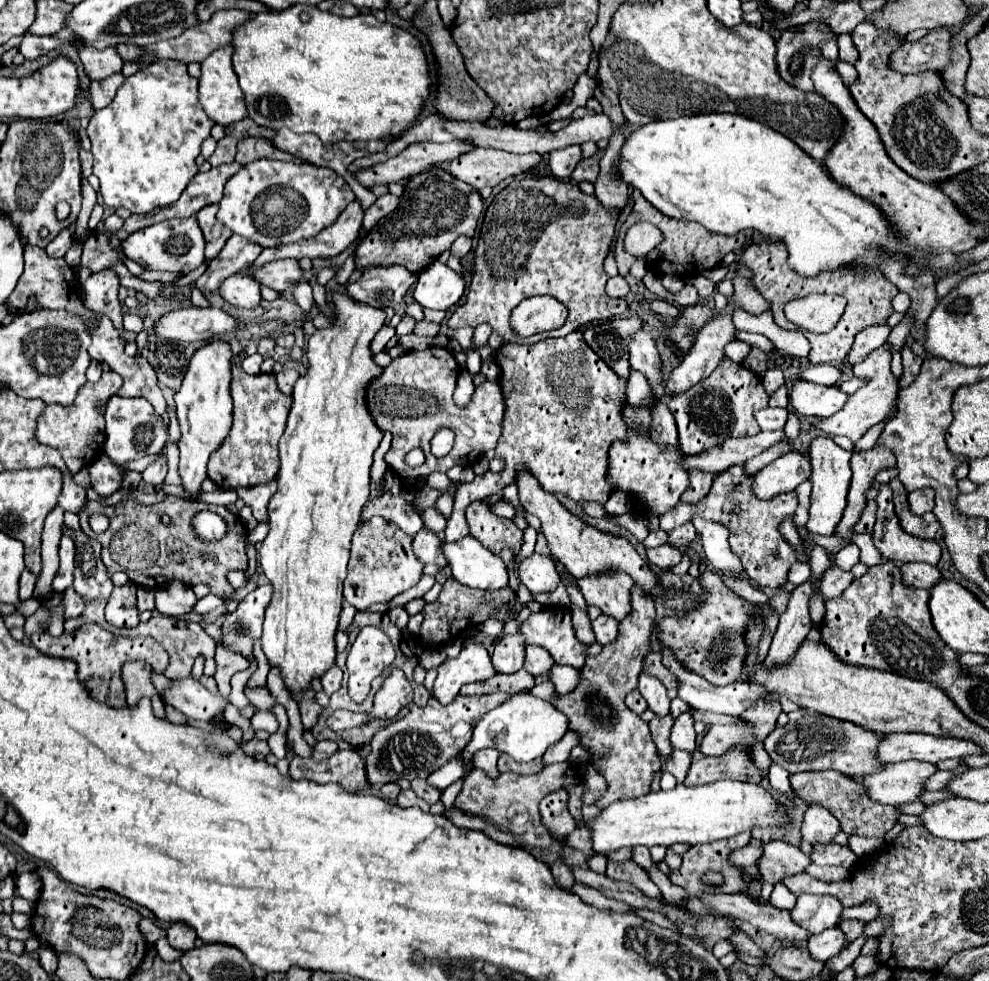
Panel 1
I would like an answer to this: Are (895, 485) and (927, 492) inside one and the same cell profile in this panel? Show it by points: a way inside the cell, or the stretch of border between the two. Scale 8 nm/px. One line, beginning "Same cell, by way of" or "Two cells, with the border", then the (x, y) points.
Two cells, with the border (909, 493), (908, 503), (912, 513), (915, 513), (917, 516), (924, 516), (926, 513), (933, 512)

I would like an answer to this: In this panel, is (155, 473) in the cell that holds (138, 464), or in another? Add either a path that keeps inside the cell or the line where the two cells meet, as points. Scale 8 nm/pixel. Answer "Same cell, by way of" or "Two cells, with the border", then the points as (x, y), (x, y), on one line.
Two cells, with the border (141, 472), (144, 471), (144, 469), (146, 469), (146, 467), (149, 464), (152, 464), (153, 462), (159, 461), (161, 459), (166, 459)

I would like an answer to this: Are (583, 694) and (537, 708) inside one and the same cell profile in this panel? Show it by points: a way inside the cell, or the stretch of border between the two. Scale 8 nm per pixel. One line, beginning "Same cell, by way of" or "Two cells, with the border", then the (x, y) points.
Two cells, with the border (553, 703), (556, 706), (556, 709), (559, 709), (562, 713), (564, 713), (566, 717), (568, 717), (569, 730)

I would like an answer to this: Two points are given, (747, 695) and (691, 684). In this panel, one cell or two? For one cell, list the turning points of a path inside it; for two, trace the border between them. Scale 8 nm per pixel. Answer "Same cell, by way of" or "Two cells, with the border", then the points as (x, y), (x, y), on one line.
Same cell, by way of (724, 692), (707, 686)

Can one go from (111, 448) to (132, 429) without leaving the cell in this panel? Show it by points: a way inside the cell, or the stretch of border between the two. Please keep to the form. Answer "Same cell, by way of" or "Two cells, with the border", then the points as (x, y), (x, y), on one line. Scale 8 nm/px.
Same cell, by way of (117, 435)

